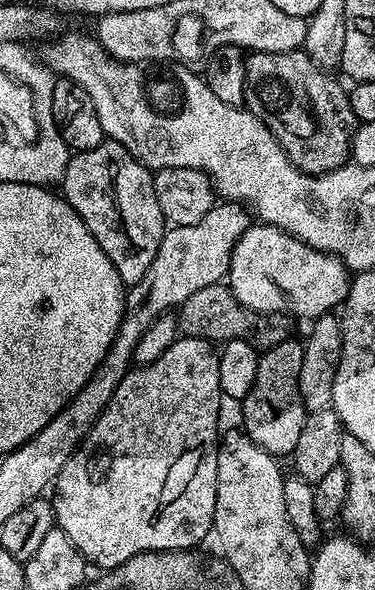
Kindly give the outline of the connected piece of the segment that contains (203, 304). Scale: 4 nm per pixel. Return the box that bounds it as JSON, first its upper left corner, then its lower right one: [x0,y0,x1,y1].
[177,284,289,352]

